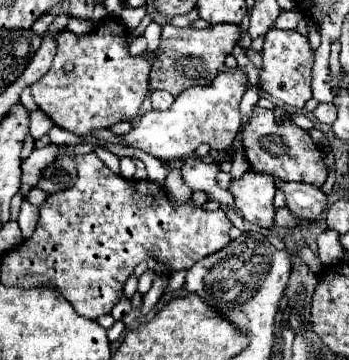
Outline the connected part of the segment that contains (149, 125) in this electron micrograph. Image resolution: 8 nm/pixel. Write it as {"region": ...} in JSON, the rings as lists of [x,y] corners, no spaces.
{"region":[[[237,67],[237,69],[227,69],[213,83],[205,87],[197,85],[197,87],[185,89],[175,99],[171,109],[163,113],[159,111],[145,113],[137,123],[133,123],[129,133],[119,135],[119,143],[141,149],[163,161],[183,159],[195,153],[195,149],[203,143],[209,143],[211,149],[215,151],[229,149],[235,139],[235,133],[239,131],[239,123],[241,123],[239,103],[245,93],[245,81],[247,81],[245,71]]]}

